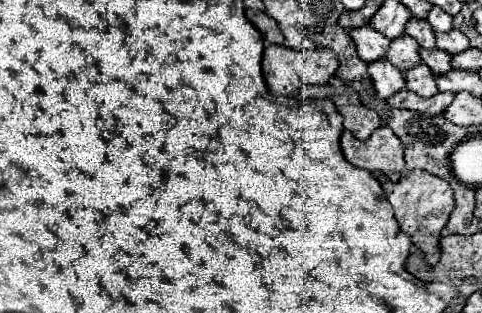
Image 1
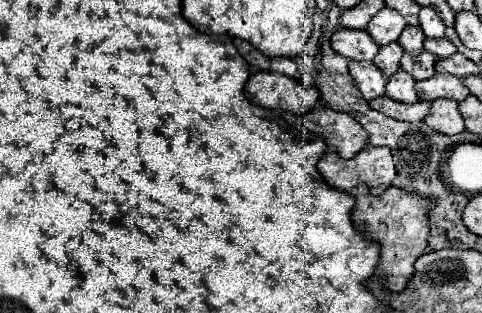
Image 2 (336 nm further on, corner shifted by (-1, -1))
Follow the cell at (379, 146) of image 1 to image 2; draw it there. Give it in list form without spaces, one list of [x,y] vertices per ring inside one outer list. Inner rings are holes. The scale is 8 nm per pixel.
[[[366,146],[362,148],[362,152],[350,160],[344,160],[338,156],[336,148],[330,148],[324,158],[318,162],[318,170],[320,174],[326,178],[326,182],[334,188],[340,188],[340,190],[352,190],[356,184],[364,182],[370,186],[370,192],[374,196],[380,196],[388,186],[392,186],[392,180],[396,176],[396,170],[394,170],[394,162],[392,162],[392,154],[390,154],[390,148],[384,148],[384,146]]]

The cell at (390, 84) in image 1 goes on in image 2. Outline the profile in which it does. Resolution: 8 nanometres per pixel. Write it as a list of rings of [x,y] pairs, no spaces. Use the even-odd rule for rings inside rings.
[[[350,62],[348,70],[350,70],[356,86],[360,88],[362,96],[368,102],[378,96],[384,96],[388,80],[382,72],[378,72],[378,68],[372,62]]]

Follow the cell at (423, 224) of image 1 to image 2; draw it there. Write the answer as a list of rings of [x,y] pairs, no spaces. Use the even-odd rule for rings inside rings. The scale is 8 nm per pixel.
[[[358,184],[352,188],[356,196],[354,222],[358,228],[366,232],[370,240],[376,240],[382,248],[382,260],[378,266],[378,274],[386,274],[386,288],[394,292],[402,292],[410,278],[414,276],[414,262],[424,254],[428,246],[430,234],[430,208],[432,198],[420,196],[416,192],[404,192],[404,188],[390,186],[382,196],[372,196],[366,184]]]

